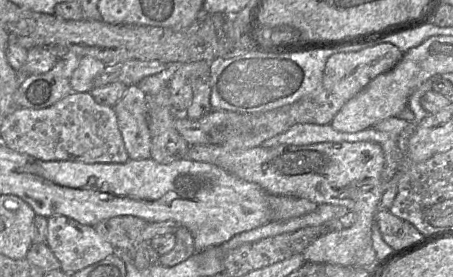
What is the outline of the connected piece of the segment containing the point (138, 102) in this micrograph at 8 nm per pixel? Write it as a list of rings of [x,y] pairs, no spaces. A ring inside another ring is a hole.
[[[131,84],[113,107],[130,160],[151,158],[148,106],[149,97],[137,84]]]

